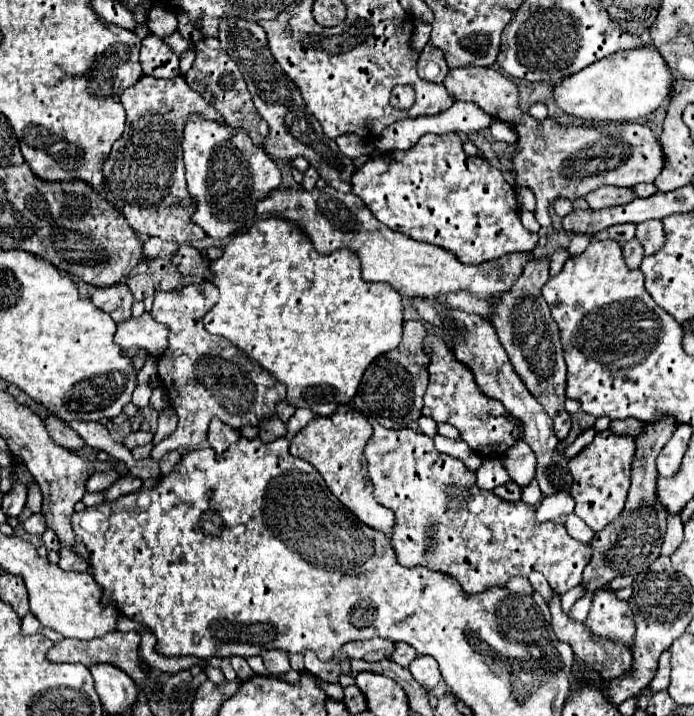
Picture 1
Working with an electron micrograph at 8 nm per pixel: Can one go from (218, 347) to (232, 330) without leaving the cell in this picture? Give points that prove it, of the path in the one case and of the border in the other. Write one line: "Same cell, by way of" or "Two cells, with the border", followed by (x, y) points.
Two cells, with the border (204, 322), (204, 327), (211, 334), (227, 338), (227, 340), (232, 342), (232, 345), (240, 348), (247, 356)

